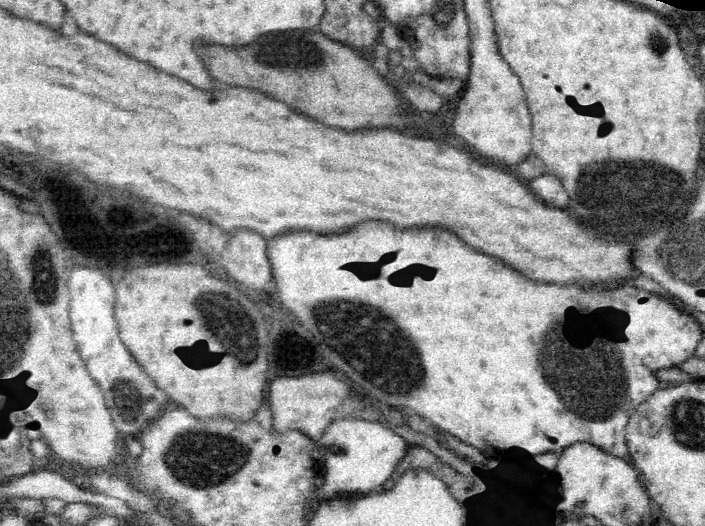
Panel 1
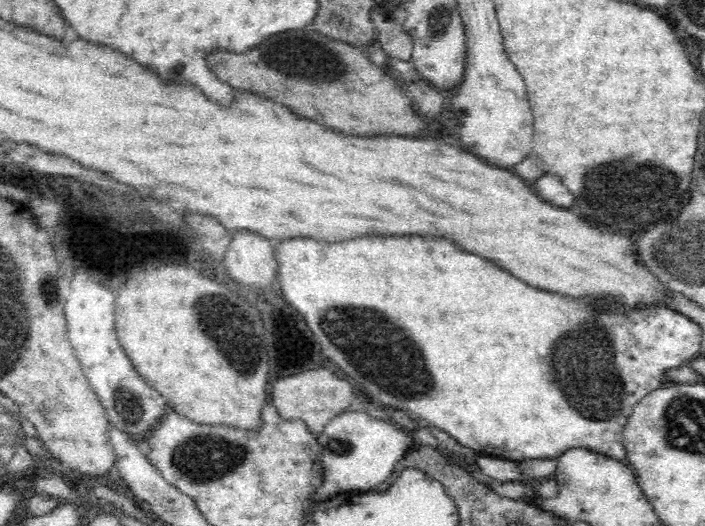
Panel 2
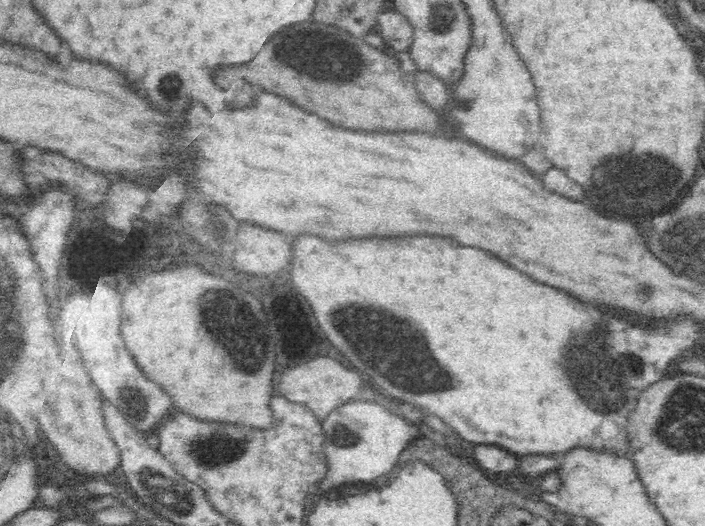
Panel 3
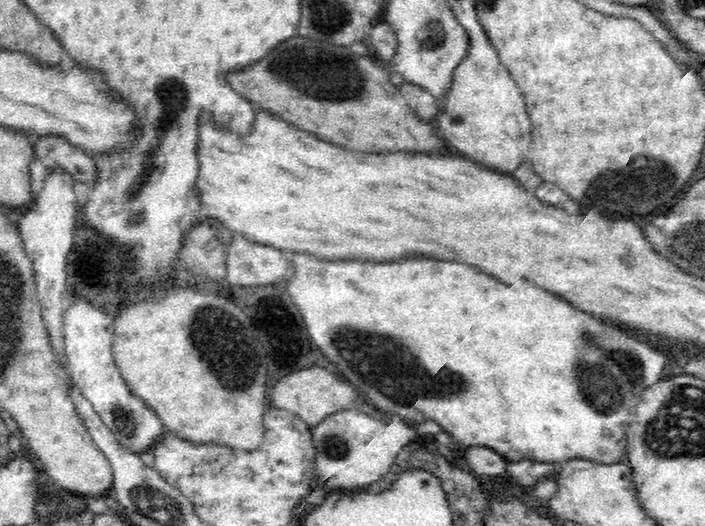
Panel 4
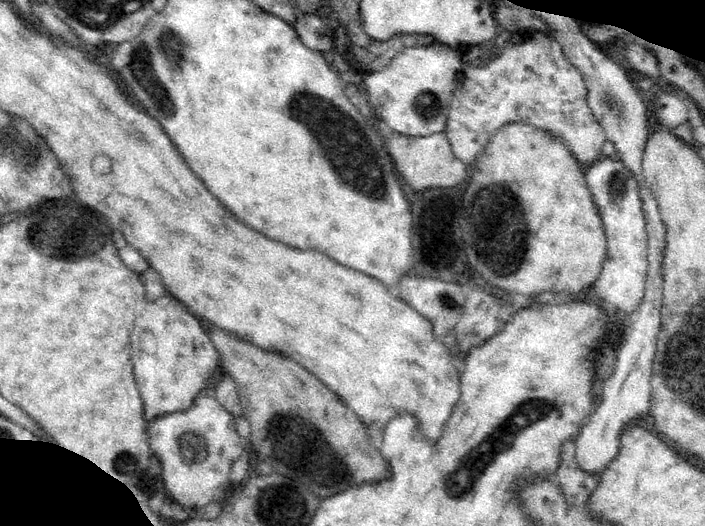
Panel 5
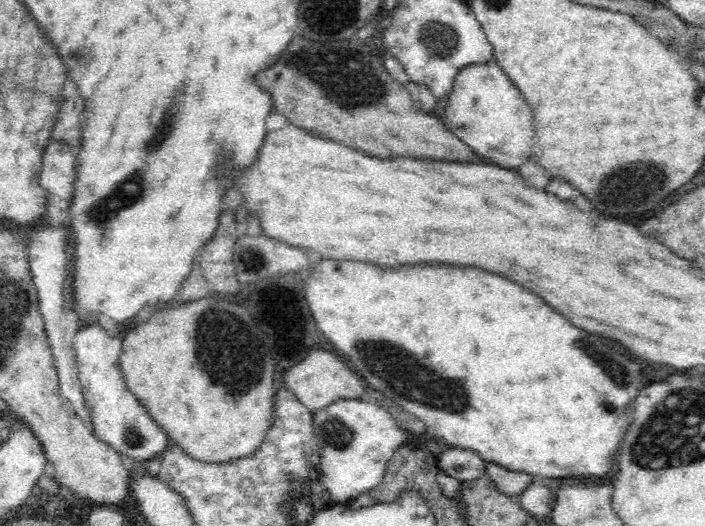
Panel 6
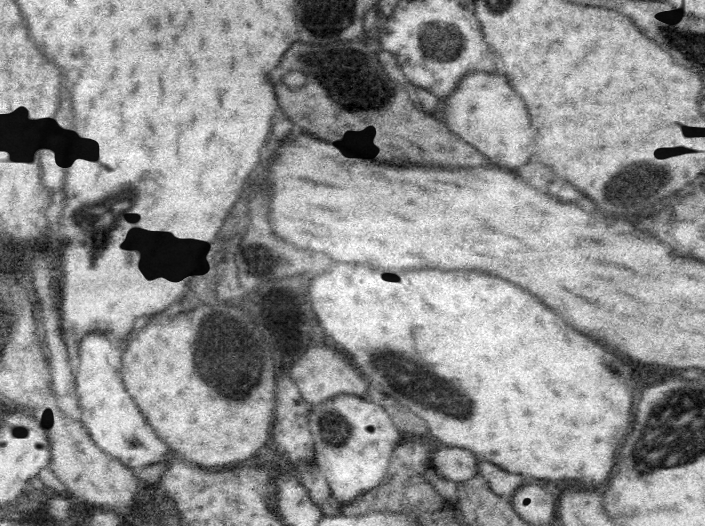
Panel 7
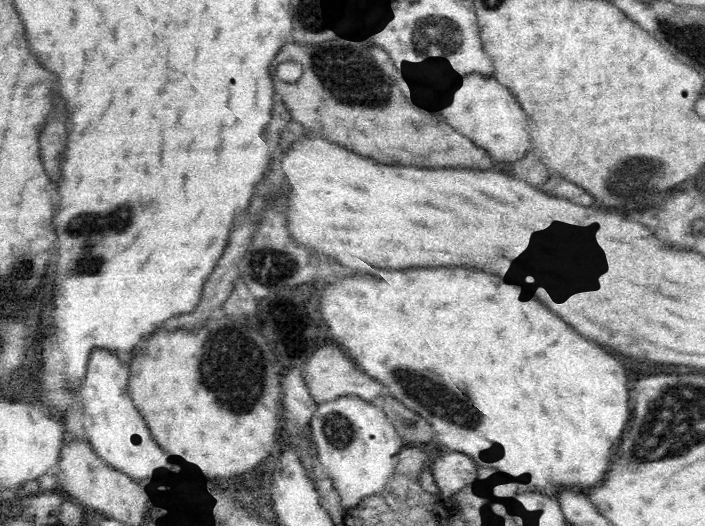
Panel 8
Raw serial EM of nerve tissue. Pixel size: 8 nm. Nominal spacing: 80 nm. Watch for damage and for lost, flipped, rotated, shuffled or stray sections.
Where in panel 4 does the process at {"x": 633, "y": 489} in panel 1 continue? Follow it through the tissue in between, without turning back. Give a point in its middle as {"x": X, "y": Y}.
{"x": 602, "y": 499}

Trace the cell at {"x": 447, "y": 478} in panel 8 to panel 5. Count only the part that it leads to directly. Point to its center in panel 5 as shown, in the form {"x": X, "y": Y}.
{"x": 314, "y": 32}

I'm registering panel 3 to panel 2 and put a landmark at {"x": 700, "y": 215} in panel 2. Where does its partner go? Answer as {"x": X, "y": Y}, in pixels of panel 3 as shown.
{"x": 704, "y": 207}

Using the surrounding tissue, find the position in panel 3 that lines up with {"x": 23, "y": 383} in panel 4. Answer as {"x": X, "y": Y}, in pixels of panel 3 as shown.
{"x": 23, "y": 386}

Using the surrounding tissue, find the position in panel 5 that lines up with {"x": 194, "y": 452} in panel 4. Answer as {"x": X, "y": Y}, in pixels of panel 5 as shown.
{"x": 561, "y": 145}

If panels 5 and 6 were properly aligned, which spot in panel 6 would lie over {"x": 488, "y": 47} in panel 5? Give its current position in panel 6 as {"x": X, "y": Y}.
{"x": 302, "y": 513}

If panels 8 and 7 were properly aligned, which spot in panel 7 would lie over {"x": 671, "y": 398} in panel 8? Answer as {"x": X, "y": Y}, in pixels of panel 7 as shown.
{"x": 676, "y": 404}

